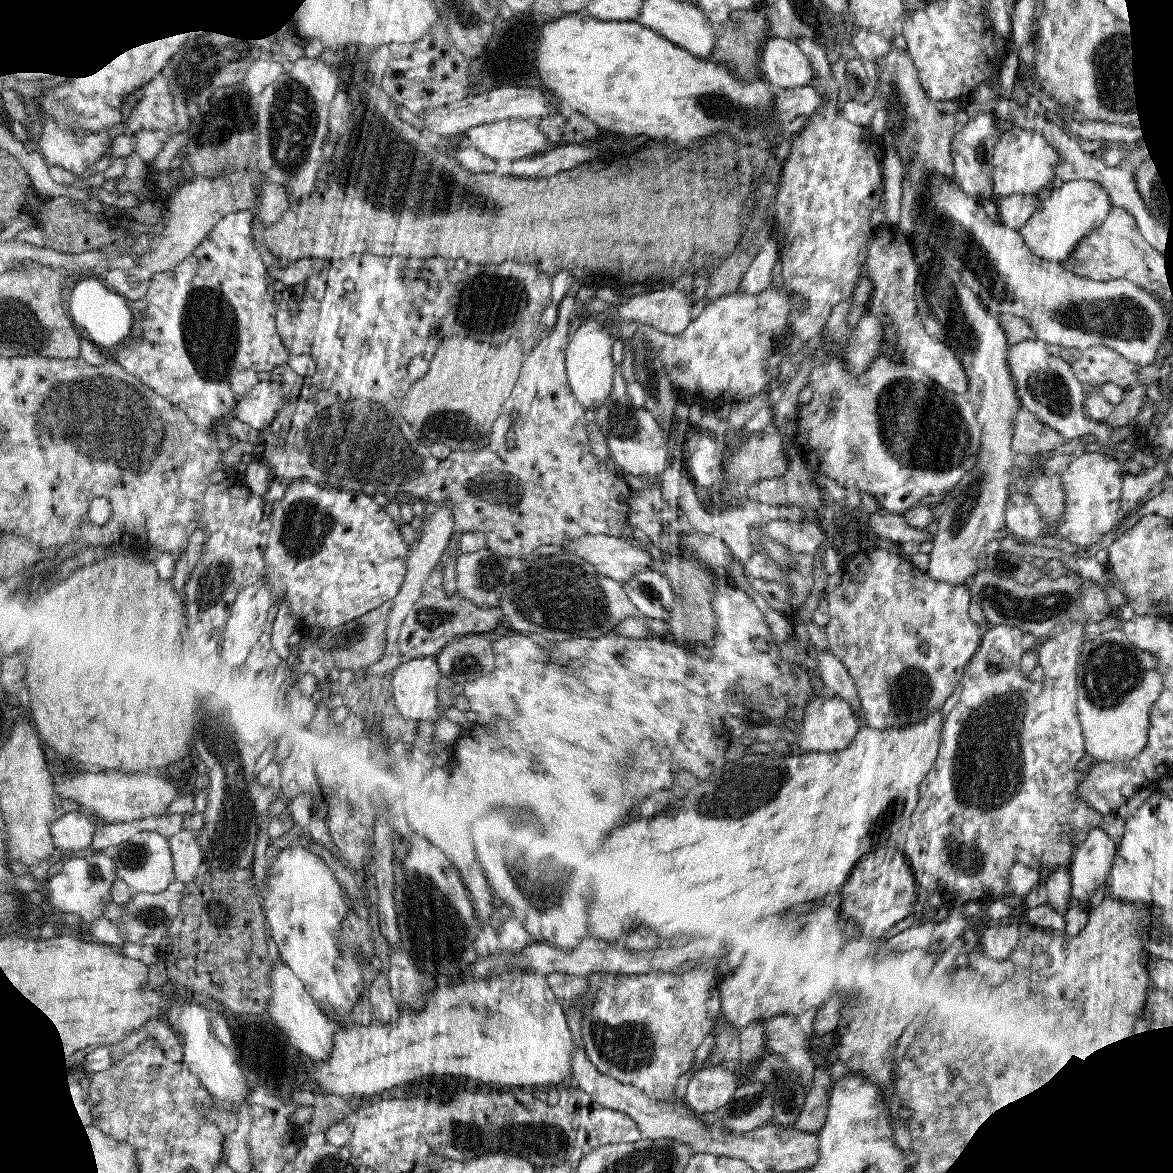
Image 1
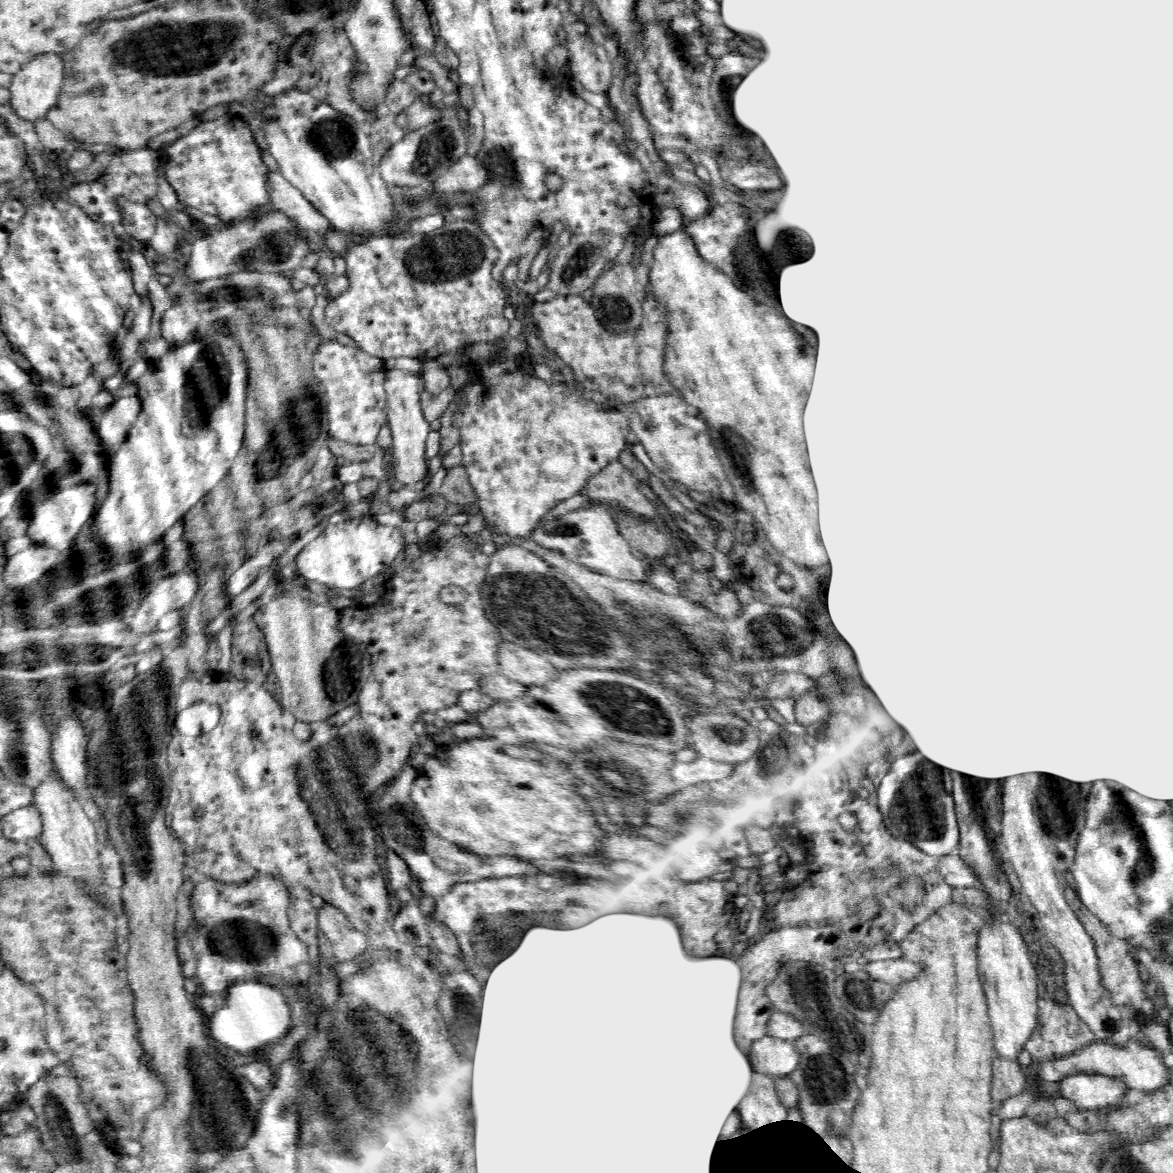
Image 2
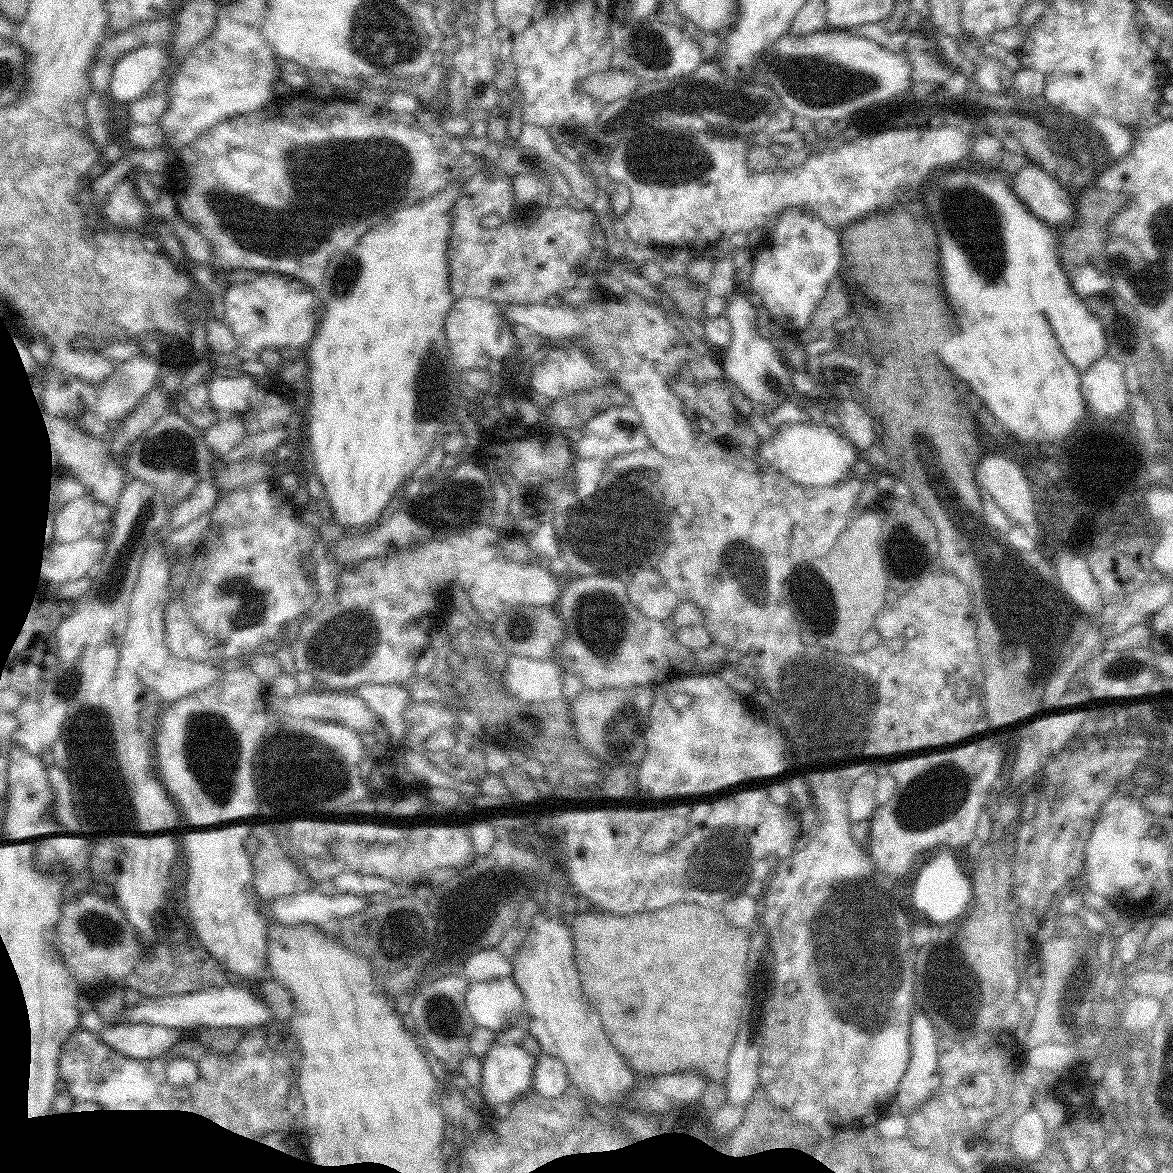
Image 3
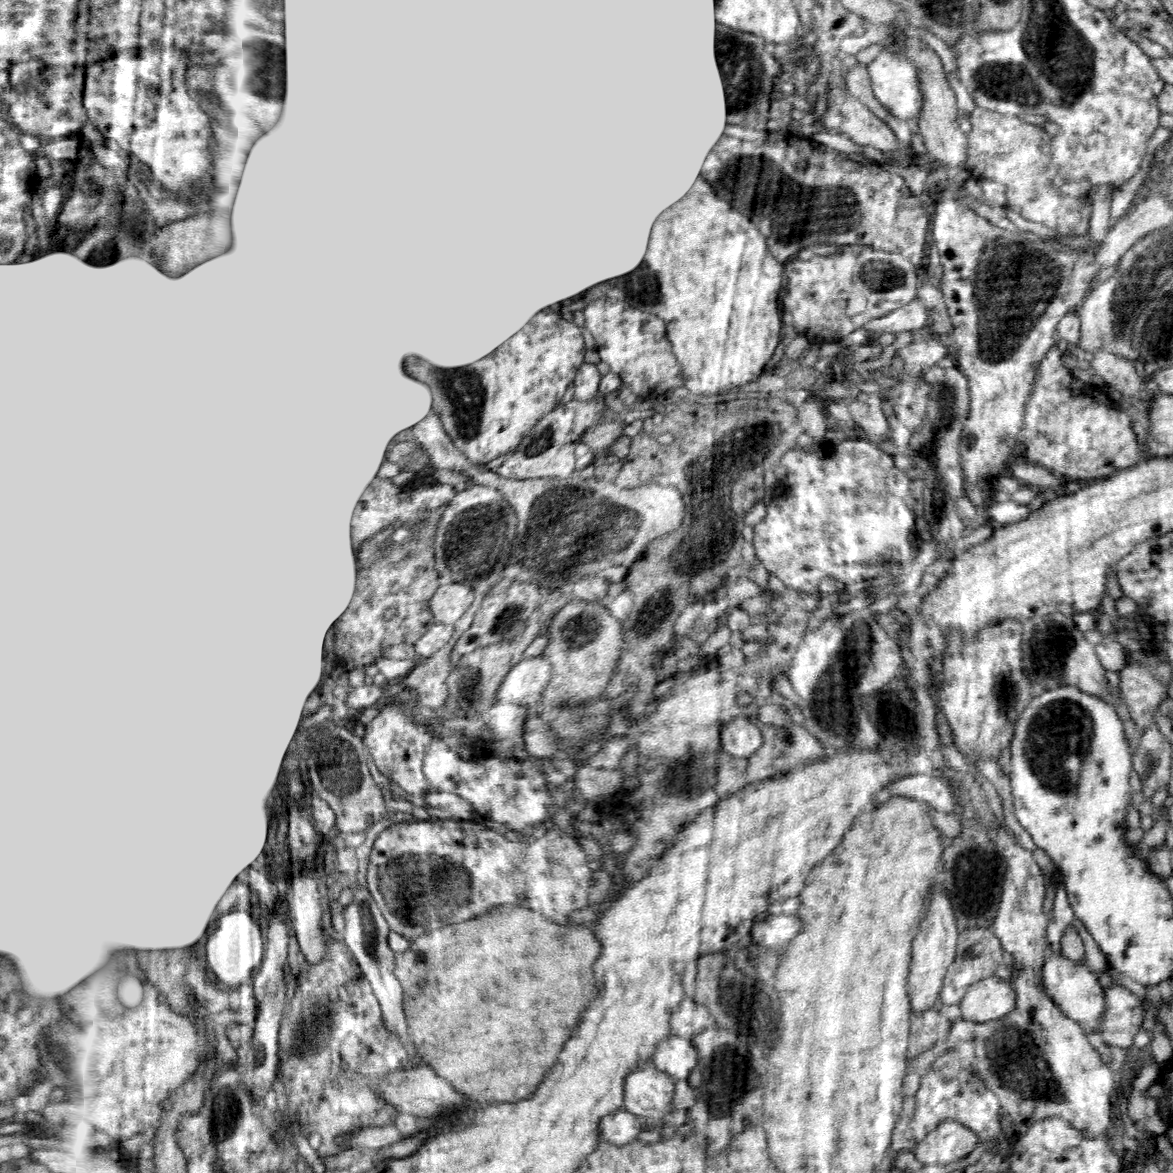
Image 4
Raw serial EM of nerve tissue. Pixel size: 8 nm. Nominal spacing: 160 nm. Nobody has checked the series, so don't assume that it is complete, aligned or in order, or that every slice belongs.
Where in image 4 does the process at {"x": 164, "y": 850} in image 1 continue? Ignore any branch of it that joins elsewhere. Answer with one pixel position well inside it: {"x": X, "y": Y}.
{"x": 677, "y": 1057}

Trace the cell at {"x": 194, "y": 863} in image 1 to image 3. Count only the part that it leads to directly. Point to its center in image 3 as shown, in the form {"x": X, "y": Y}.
{"x": 490, "y": 963}

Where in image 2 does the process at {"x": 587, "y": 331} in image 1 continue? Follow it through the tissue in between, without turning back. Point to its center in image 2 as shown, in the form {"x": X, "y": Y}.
{"x": 350, "y": 555}

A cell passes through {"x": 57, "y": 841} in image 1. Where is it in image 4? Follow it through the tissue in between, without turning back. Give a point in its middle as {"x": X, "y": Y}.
{"x": 620, "y": 1128}

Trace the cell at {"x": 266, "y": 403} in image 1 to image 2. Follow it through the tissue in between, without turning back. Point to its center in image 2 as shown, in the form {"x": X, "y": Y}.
{"x": 348, "y": 943}

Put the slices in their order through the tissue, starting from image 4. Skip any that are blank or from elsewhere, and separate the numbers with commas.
4, 2, 3, 1

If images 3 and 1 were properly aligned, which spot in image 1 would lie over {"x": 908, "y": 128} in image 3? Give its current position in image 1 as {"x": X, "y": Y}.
{"x": 861, "y": 161}

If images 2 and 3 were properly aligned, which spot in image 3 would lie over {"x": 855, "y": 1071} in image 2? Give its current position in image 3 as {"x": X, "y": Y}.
{"x": 420, "y": 1018}

